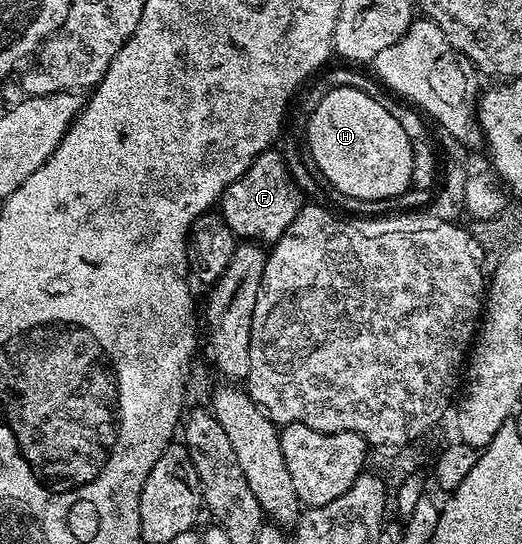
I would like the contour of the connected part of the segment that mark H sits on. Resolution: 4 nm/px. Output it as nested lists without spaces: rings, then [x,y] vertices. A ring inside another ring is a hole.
[[[330,87],[324,93],[326,95],[314,105],[309,115],[304,139],[307,154],[317,166],[320,178],[349,199],[393,199],[410,190],[413,181],[411,141],[407,141],[403,125],[391,117],[388,106],[384,102],[381,104],[377,95],[368,95],[357,87]]]

